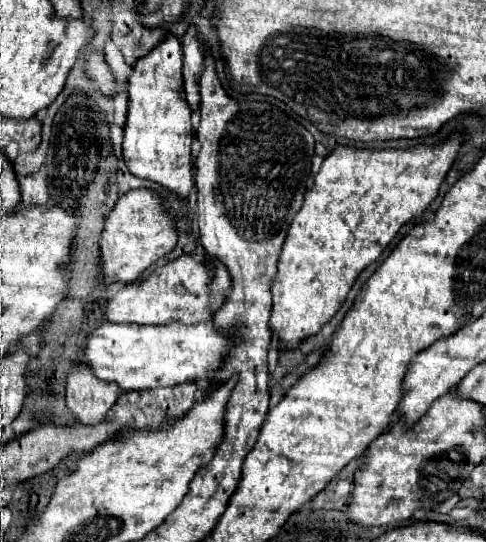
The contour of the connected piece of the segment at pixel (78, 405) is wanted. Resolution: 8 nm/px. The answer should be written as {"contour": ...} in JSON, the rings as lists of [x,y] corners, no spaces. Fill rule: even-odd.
{"contour":[[[84,365],[72,367],[66,381],[66,407],[78,423],[98,425],[116,403],[118,395],[116,383],[96,379]]]}

